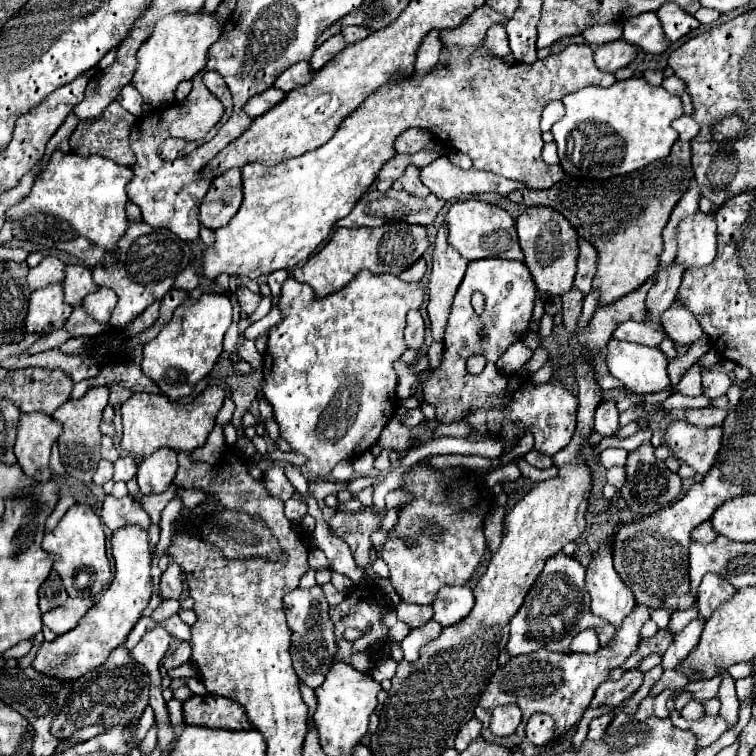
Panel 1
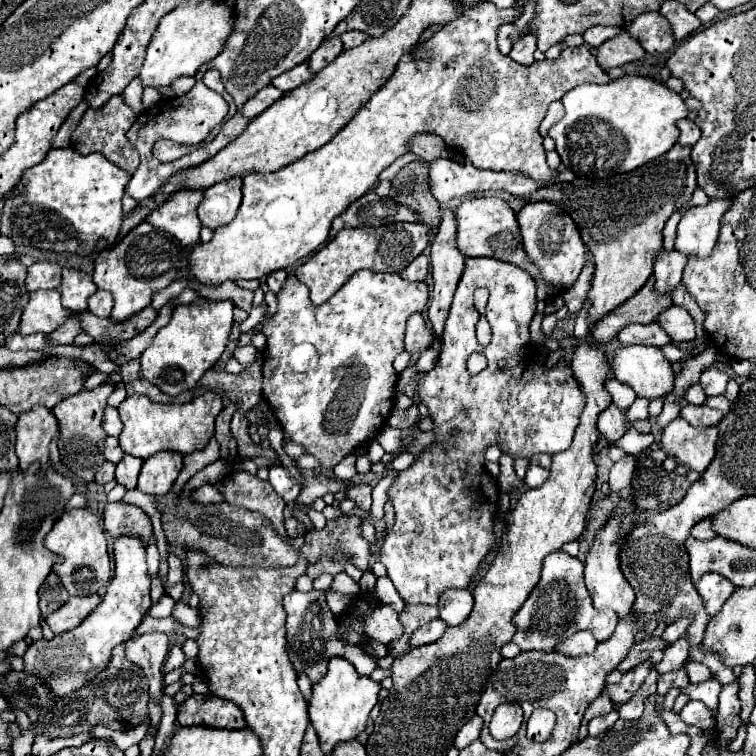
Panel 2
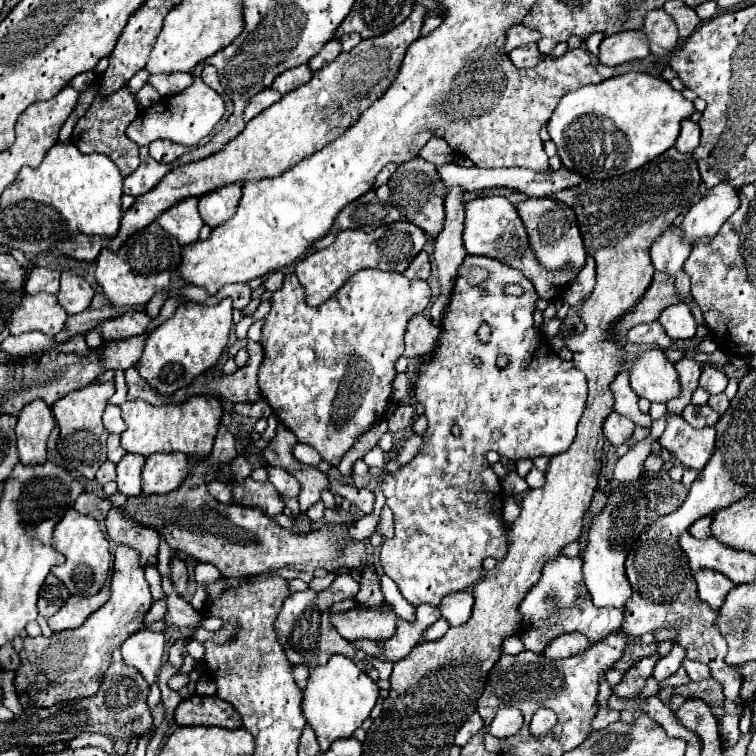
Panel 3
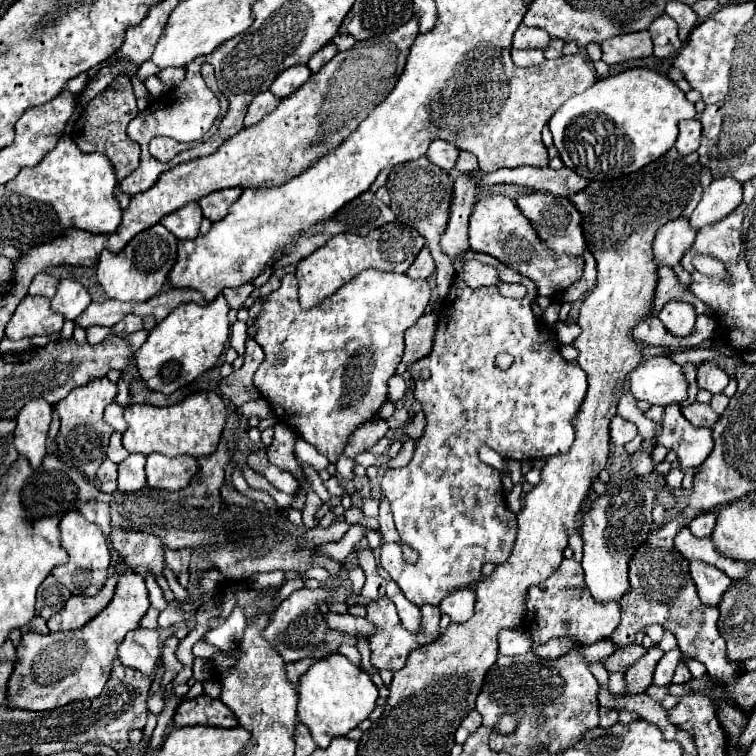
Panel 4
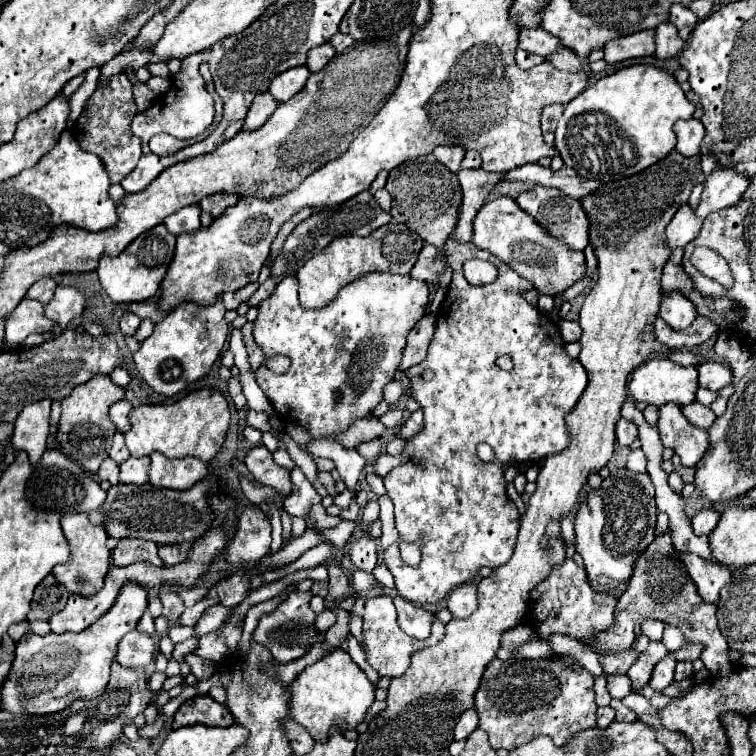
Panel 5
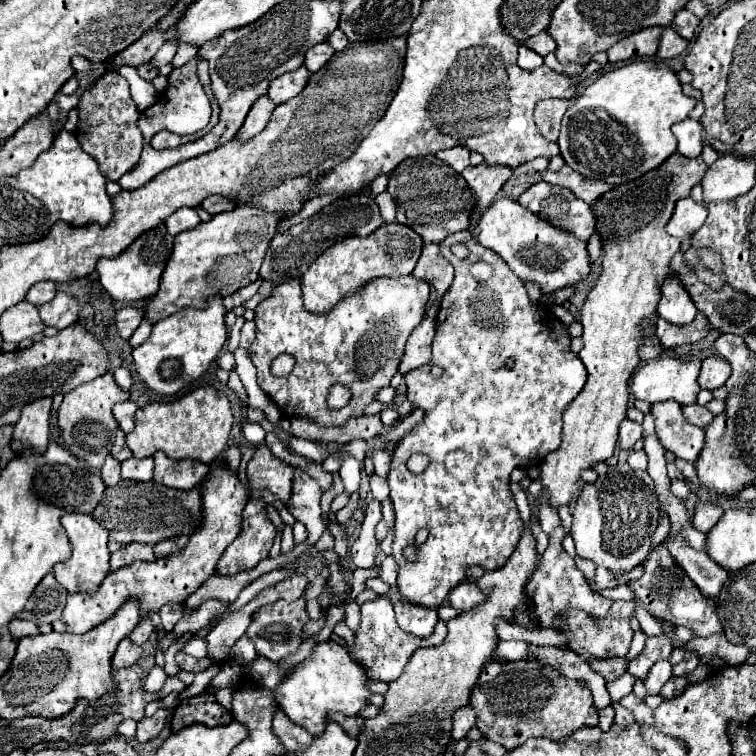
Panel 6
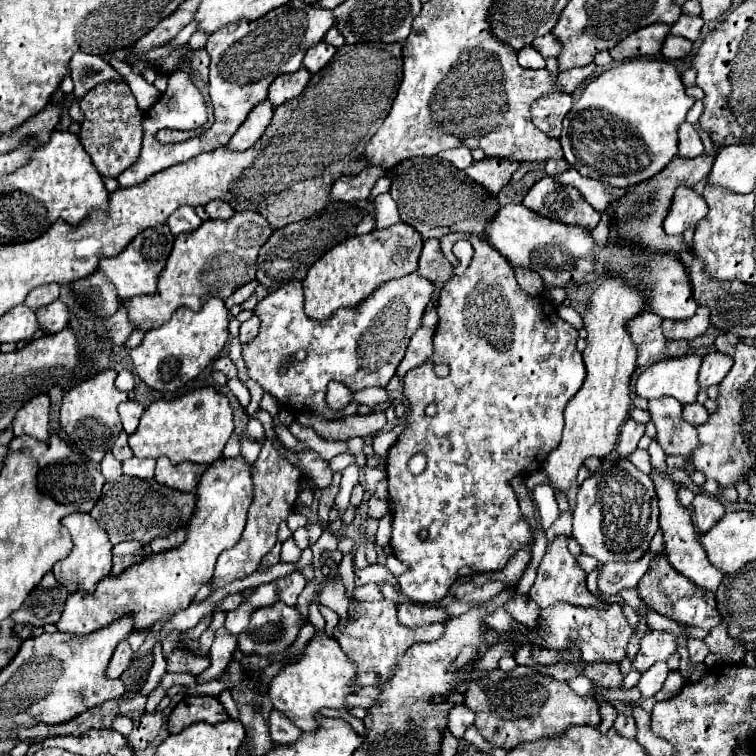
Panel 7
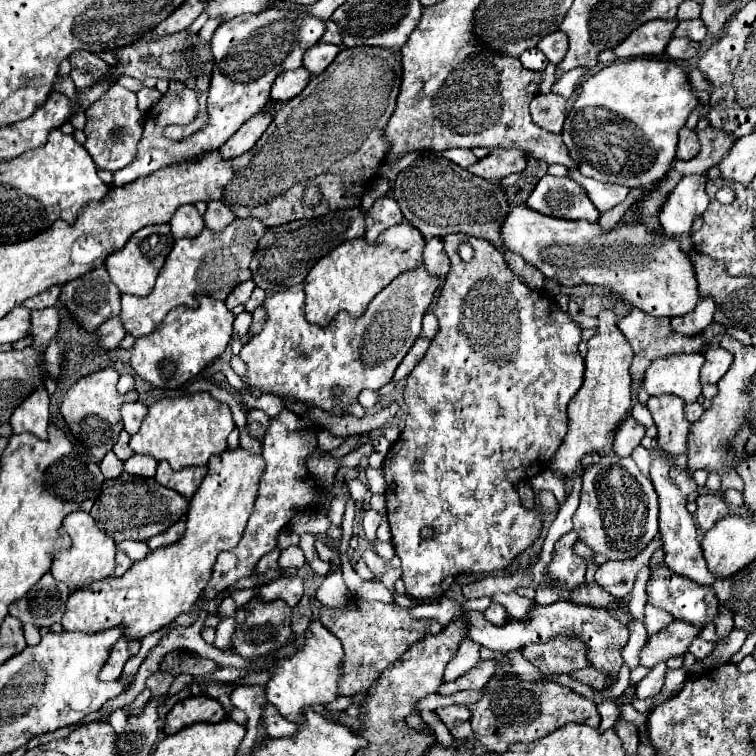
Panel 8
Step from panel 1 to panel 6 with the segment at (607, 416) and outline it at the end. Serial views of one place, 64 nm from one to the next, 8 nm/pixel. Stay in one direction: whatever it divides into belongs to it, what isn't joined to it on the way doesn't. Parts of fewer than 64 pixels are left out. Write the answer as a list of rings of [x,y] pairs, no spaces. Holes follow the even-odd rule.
[[[628,418],[620,422],[620,440],[618,442],[620,442],[622,450],[630,450],[634,446],[634,442],[640,438],[642,438],[642,426],[640,424],[636,424]]]

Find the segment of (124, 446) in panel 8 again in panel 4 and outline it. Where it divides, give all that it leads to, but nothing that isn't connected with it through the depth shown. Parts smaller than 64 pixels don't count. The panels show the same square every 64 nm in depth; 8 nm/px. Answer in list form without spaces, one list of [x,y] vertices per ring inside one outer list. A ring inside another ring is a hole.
[[[114,432],[112,438],[110,438],[110,444],[108,444],[108,458],[110,458],[112,462],[120,464],[126,456],[128,456],[128,452],[126,452],[124,446],[122,446],[122,434]]]

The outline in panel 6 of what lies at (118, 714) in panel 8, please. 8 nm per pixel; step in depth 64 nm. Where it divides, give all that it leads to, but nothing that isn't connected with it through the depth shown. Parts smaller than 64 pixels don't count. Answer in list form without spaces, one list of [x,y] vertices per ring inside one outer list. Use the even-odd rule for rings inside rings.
[[[132,719],[124,720],[118,725],[117,732],[127,739],[135,739],[136,724]]]

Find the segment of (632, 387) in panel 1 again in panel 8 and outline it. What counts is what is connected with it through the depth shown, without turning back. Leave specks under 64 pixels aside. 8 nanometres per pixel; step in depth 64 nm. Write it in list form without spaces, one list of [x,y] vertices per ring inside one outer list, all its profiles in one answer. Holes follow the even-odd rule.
[[[680,354],[654,360],[644,372],[642,386],[648,396],[674,394],[684,402],[696,402],[702,392],[698,374],[704,364],[702,354]]]

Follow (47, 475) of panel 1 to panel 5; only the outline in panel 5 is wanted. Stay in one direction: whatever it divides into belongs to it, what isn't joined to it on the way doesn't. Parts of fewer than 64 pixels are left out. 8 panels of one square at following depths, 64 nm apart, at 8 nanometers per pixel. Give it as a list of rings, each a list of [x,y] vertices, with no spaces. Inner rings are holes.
[[[38,400],[26,406],[16,418],[16,430],[12,444],[18,450],[24,450],[32,464],[38,464],[44,450],[50,430],[50,400]]]

